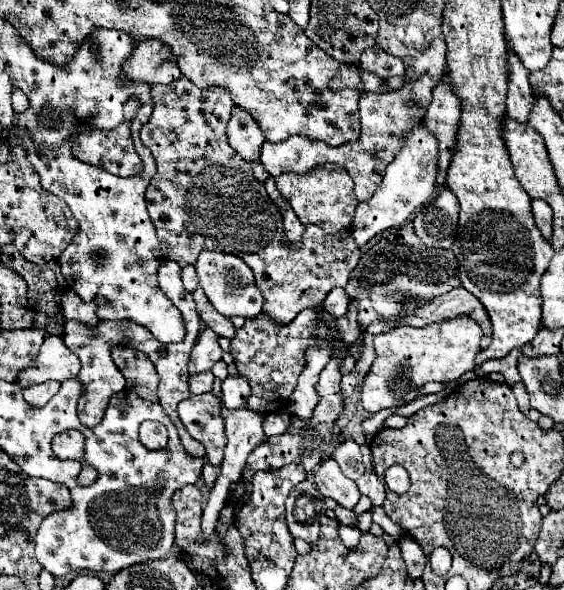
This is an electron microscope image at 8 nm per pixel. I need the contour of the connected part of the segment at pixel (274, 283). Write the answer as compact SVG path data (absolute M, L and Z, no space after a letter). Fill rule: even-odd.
M180 76L168 86L152 86L152 102L154 112L142 128L142 140L144 146L152 152L158 172L146 190L146 200L164 260L174 260L180 268L184 268L194 264L202 250L240 256L252 268L256 286L264 292L264 312L280 324L292 322L304 308L320 306L332 288L346 286L362 254L356 248L350 230L338 232L338 236L328 236L316 224L308 224L298 242L284 244L284 226L282 216L278 214L278 206L266 194L264 184L252 176L250 162L240 158L240 154L236 154L228 142L226 124L230 120L232 100L224 88L200 90L188 78Z

